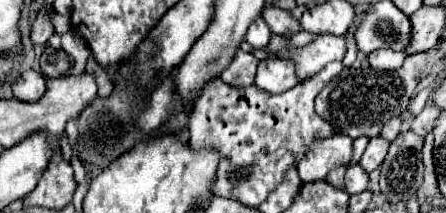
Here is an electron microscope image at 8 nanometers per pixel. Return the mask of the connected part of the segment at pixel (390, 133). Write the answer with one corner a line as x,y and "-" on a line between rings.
391,118
385,122
383,130
381,130
381,138
385,138
387,142
393,142
399,136
399,128
401,128
401,118

